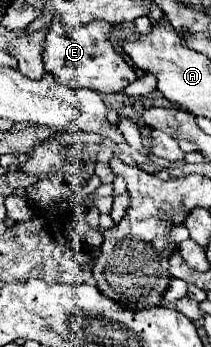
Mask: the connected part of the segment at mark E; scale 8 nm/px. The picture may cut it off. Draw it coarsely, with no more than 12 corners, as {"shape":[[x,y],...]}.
{"shape":[[53,18],[45,70],[105,94],[137,76],[107,22],[71,30]]}

